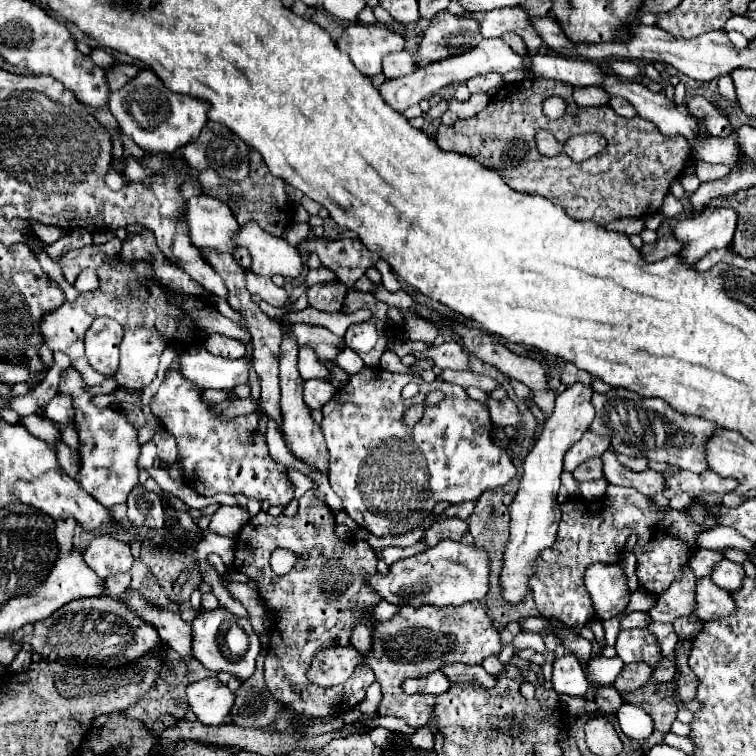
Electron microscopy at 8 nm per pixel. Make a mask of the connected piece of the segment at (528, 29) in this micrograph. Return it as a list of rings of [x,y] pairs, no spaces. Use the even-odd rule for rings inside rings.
[[[506,7],[506,9],[496,9],[496,11],[486,11],[486,13],[462,13],[464,17],[472,17],[480,21],[480,33],[482,37],[502,37],[506,31],[514,31],[524,37],[528,43],[528,53],[536,53],[544,41],[540,35],[536,35],[536,27],[528,23],[528,11],[524,7]]]

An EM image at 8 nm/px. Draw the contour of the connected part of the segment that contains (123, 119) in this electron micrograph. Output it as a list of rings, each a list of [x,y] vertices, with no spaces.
[[[140,69],[138,75],[128,81],[122,89],[112,91],[108,99],[108,109],[116,117],[124,135],[138,143],[144,151],[152,153],[176,153],[180,147],[196,139],[206,123],[206,113],[210,105],[192,95],[180,95],[168,91],[160,77],[150,69]]]

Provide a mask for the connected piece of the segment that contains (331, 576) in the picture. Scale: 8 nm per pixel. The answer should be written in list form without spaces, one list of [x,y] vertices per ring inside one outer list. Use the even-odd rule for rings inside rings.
[[[306,491],[298,499],[298,513],[294,517],[272,517],[268,511],[260,511],[236,537],[232,565],[258,585],[258,595],[264,601],[266,613],[270,617],[270,641],[264,663],[266,685],[278,703],[286,707],[276,723],[266,729],[270,733],[292,731],[290,721],[298,715],[342,715],[364,699],[366,689],[374,681],[374,673],[367,664],[358,665],[352,677],[343,685],[320,687],[306,679],[306,669],[318,651],[350,645],[354,623],[364,623],[370,629],[378,623],[372,615],[372,609],[382,599],[376,595],[376,591],[368,591],[368,587],[364,587],[364,575],[376,575],[378,571],[378,557],[368,541],[354,535],[340,539],[334,529],[334,513],[322,501],[318,501],[314,491]],[[276,547],[290,549],[306,557],[300,559],[290,573],[276,575],[270,569],[270,553]]]

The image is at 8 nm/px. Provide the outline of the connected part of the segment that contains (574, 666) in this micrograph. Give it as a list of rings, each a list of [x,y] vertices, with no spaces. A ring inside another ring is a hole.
[[[564,655],[562,659],[554,661],[552,685],[560,695],[586,695],[588,691],[586,675],[572,655]]]

